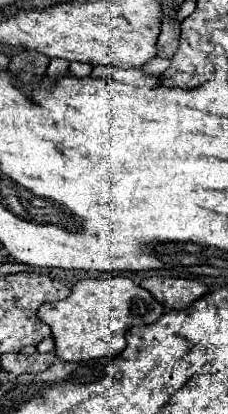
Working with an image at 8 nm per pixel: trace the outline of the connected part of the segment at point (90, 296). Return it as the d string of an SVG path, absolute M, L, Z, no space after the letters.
M129 277L111 279L81 279L71 287L71 295L45 303L39 307L37 317L51 327L55 341L55 355L61 361L89 361L107 355L119 355L127 341L125 335L135 325L155 323L163 315L161 303L143 287L135 285Z

